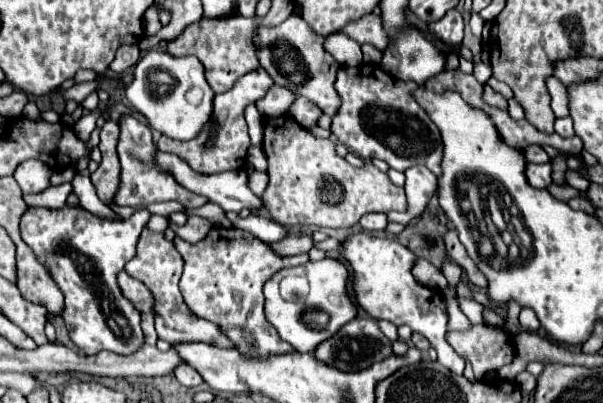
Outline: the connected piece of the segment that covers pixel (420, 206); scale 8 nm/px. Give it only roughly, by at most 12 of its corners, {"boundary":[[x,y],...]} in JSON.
{"boundary":[[425,165],[405,171],[409,209],[387,213],[407,225],[425,211],[437,177]]}

